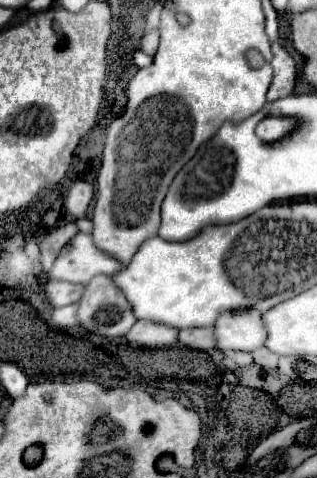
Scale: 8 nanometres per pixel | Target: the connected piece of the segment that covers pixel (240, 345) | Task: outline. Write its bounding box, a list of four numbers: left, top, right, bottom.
[215,309,265,351]

